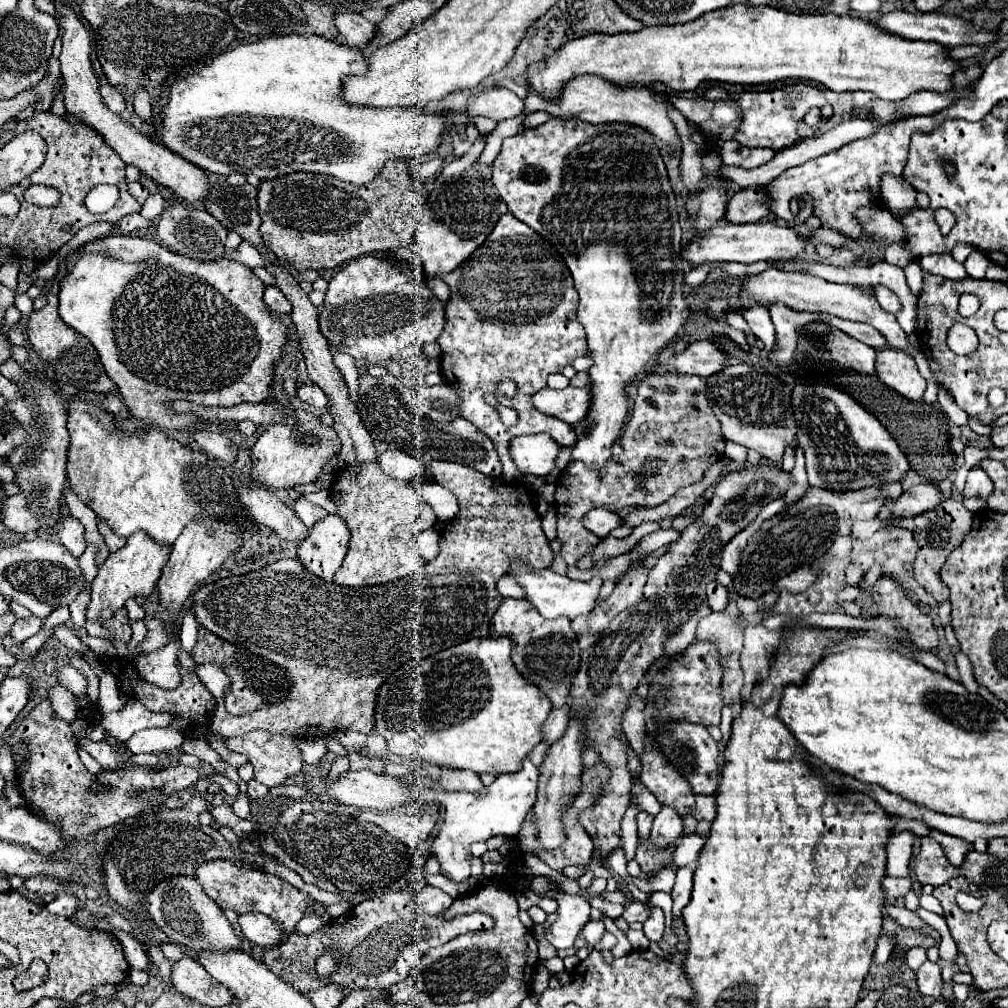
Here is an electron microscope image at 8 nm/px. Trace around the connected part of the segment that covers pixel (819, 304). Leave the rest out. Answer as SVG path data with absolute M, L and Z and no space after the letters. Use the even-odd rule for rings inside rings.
M769 269L765 273L759 275L751 275L747 283L743 283L743 289L747 293L751 293L751 297L757 303L769 305L775 301L783 301L787 307L795 309L795 311L817 311L817 313L827 313L827 315L835 315L841 319L849 319L849 321L859 321L859 323L869 323L873 325L891 347L895 349L905 349L907 343L907 333L899 327L895 315L883 311L875 299L873 289L859 289L853 285L837 285L837 283L829 283L825 279L813 277L805 271L797 271L797 273L789 273L789 271L777 271L777 269Z

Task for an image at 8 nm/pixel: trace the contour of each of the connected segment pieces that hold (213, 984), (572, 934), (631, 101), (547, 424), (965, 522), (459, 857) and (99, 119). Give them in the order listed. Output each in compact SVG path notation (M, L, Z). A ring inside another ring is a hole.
M183 955L177 963L173 963L173 973L171 973L175 989L203 1005L209 1007L219 1007L219 1005L229 1005L233 1001L233 993L217 983L201 963L195 959Z
M557 893L559 911L551 913L545 921L545 939L557 949L573 947L583 925L589 921L591 905L581 895Z
M577 75L577 79L571 79L569 83L565 83L565 89L561 89L561 99L545 99L533 87L527 87L527 97L525 97L525 113L545 111L553 117L561 117L561 119L575 117L593 125L613 123L613 121L631 123L631 125L643 127L645 131L659 137L667 145L681 143L681 137L677 135L675 125L667 117L667 105L671 105L669 99L657 101L647 91L647 87L641 87L641 85L621 87L609 79L599 79L599 75Z
M505 213L485 243L461 267L449 275L441 275L441 279L451 289L445 305L445 327L437 337L443 351L441 375L447 383L451 383L451 377L455 379L453 387L463 401L463 419L493 439L503 463L503 477L517 481L523 473L509 455L513 437L547 433L561 447L573 447L577 441L573 425L537 411L531 399L545 387L547 375L559 373L577 357L587 355L589 349L585 347L585 329L577 321L579 295L573 287L571 273L549 241L511 213ZM503 379L511 379L517 385L513 397L501 395L501 403L519 415L513 427L505 427L499 413L483 401L483 393L497 391L497 383Z
M945 499L945 501L941 501L941 505L937 509L917 515L917 517L913 517L913 521L915 521L913 535L915 535L915 541L919 545L917 559L915 559L915 579L941 603L943 599L949 597L949 589L941 581L939 571L941 571L945 559L949 557L949 553L953 549L957 549L963 543L965 535L969 533L971 523L973 523L973 513L967 511L961 501Z
M526 758L522 762L521 771L515 773L503 773L497 775L493 785L483 787L475 793L451 792L439 790L434 795L426 797L423 792L422 800L432 798L433 802L445 807L443 825L437 831L431 853L437 857L443 871L451 875L453 881L467 881L471 875L471 843L473 841L487 841L497 835L513 837L519 833L521 823L525 821L525 815L531 811L537 800L537 785L539 781L539 769Z
M67 3L63 5L61 27L65 29L65 35L63 35L63 51L59 55L59 61L61 61L61 77L65 79L63 95L65 95L65 109L67 109L67 113L83 119L89 127L97 129L103 135L105 143L127 165L139 167L141 173L149 175L155 183L161 183L161 185L169 187L173 193L177 193L187 203L193 203L193 201L205 197L207 191L209 191L209 183L207 183L207 175L205 175L203 169L199 169L197 165L191 165L189 161L185 161L179 155L171 153L167 147L155 143L149 135L139 133L129 121L125 121L121 115L113 113L103 103L103 99L99 95L99 83L97 83L97 77L95 77L95 73L91 69L91 61L89 61L89 51L91 51L89 33L83 27L83 23L75 17L73 9Z

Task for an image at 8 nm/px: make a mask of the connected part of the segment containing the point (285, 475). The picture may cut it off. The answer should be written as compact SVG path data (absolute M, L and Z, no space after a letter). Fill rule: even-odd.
M277 423L261 431L253 449L251 449L251 471L245 483L237 485L237 493L243 487L261 485L267 489L291 489L299 483L313 483L321 475L321 465L327 463L331 455L335 455L341 447L341 441L333 427L325 427L323 423L295 423L285 425Z

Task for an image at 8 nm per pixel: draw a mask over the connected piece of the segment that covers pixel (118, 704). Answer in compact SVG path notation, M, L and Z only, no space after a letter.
M87 649L87 651L83 653L83 657L89 661L89 665L95 669L95 673L97 673L97 677L99 677L99 709L101 709L103 713L121 711L121 709L125 707L125 703L127 703L127 697L117 691L117 683L113 681L111 673L103 671L103 667L101 667L101 663L97 661L97 657L95 657L93 651Z

